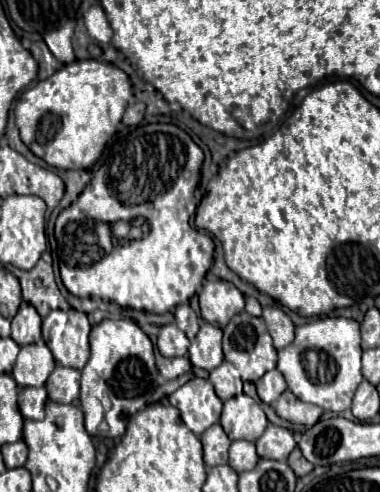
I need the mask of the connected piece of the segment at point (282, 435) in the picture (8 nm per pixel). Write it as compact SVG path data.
M268 424L266 432L254 444L256 444L258 456L268 460L286 460L288 454L296 448L292 432L274 424Z

